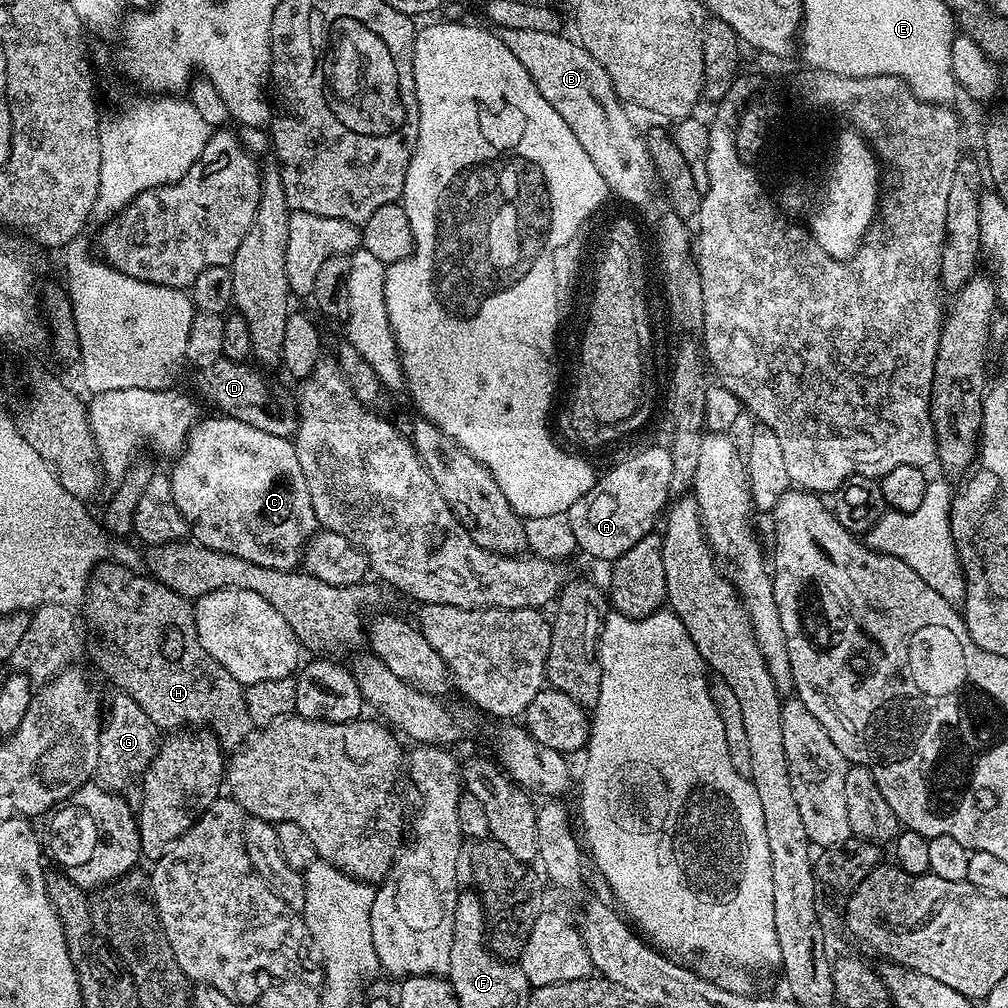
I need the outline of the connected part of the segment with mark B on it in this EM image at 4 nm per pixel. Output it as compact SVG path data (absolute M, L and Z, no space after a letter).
M502 28L498 35L510 54L526 66L542 98L546 98L546 102L562 114L566 126L574 130L574 138L578 138L582 150L590 154L590 162L594 162L598 174L602 174L609 193L628 204L646 203L652 191L658 188L656 168L645 137L640 132L636 133L628 117L629 109L617 96L610 74L606 74L602 65L579 42L567 40L564 34Z

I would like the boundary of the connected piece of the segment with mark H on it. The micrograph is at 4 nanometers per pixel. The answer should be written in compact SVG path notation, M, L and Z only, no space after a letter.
M108 562L97 563L96 569L92 572L92 577L88 580L88 591L85 592L82 601L82 609L88 615L88 620L120 651L120 656L124 659L124 664L112 664L108 668L108 672L112 675L112 680L117 684L119 691L123 695L134 698L134 702L138 702L138 706L142 706L142 710L146 713L146 718L150 718L150 722L154 722L157 728L161 730L184 730L187 724L201 724L201 729L210 730L211 735L220 741L221 745L228 750L236 750L241 747L253 735L254 726L250 722L250 714L246 711L246 698L244 697L245 685L239 684L233 676L224 669L220 663L209 654L202 646L202 642L196 633L196 614L191 603L186 602L185 597L179 596L174 590L170 590L165 584L160 584L157 580L153 580L147 574L139 576L136 572L131 572L128 568L123 568L120 564L104 564Z

